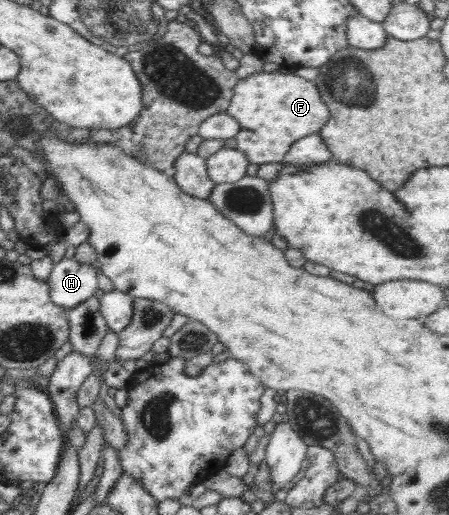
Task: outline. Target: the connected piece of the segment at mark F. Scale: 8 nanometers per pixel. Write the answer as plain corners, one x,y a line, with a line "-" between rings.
259,72
239,80
234,86
234,98
225,110
244,129
236,136
236,149
246,155
251,164
284,164
284,156
293,142
318,133
330,116
315,82
295,73

